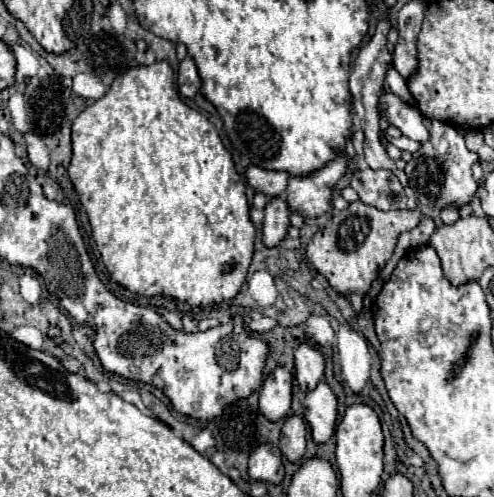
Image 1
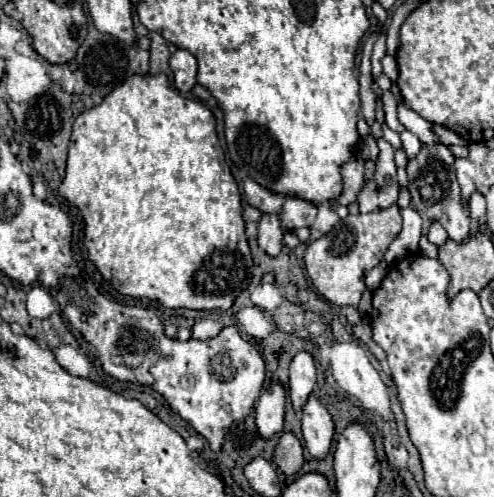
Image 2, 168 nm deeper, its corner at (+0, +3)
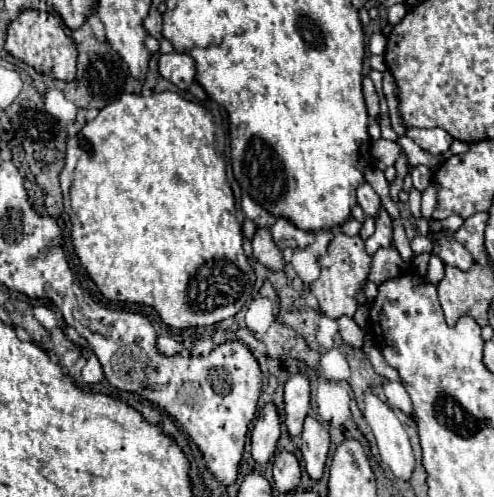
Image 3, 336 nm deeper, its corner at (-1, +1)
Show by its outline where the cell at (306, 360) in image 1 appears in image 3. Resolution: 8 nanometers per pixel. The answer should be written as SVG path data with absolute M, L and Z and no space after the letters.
M301 372L293 374L285 384L285 424L293 438L301 434L303 420L309 412L311 382Z

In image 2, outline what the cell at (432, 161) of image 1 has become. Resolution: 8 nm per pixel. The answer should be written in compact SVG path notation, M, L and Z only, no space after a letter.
M422 146L418 158L408 162L408 178L410 178L410 196L412 206L420 214L426 214L430 220L438 220L446 232L448 238L462 244L470 236L470 218L468 218L468 204L460 196L460 186L454 176L454 154L448 150L448 146Z

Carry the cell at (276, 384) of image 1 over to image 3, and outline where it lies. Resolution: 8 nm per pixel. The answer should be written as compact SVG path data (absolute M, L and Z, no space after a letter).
M267 404L251 430L251 454L257 464L267 464L275 454L277 440L281 436L281 420L275 404Z

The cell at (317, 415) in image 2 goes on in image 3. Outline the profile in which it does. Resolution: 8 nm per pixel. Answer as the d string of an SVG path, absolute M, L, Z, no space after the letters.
M313 416L305 418L305 426L301 432L301 454L305 460L305 470L313 480L319 480L325 468L325 460L329 454L329 432L327 428Z

